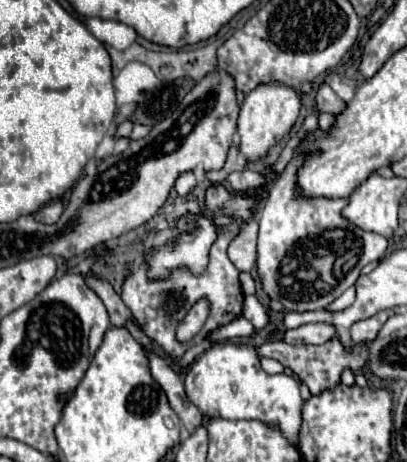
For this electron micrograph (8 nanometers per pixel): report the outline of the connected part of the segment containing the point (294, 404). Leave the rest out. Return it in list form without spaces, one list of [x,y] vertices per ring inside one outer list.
[[[233,342],[215,344],[211,350],[201,354],[185,374],[185,394],[187,398],[207,416],[207,418],[227,418],[227,420],[261,420],[265,424],[279,424],[283,436],[295,444],[301,428],[301,408],[303,398],[299,394],[299,384],[287,374],[269,376],[257,358],[253,346],[235,346]]]

